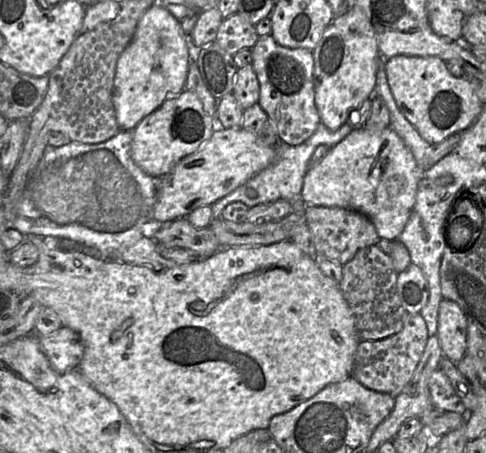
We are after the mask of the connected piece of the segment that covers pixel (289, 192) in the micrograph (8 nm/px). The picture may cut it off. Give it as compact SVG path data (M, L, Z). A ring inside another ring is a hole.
M320 122L312 136L302 144L292 146L280 142L276 147L275 159L268 167L211 205L212 219L221 218L223 209L228 204L237 201L252 208L259 204L265 204L279 199L294 200L301 197L304 176L309 169L309 161L316 147L321 144L333 147L343 140L352 130L353 127L347 122L336 131L329 130L322 122Z

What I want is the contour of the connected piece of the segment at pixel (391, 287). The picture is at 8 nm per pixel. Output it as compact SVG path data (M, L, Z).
M376 245L359 250L343 265L339 287L353 315L360 341L381 340L402 330L408 313L397 294L397 275L391 257Z

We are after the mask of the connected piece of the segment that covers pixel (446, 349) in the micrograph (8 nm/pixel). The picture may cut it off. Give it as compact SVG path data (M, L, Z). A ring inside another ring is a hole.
M442 298L438 308L436 335L443 356L458 363L467 352L467 321L456 302Z

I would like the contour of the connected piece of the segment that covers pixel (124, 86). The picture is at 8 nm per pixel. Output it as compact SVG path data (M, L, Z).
M153 5L140 18L131 42L120 55L114 77L112 101L118 127L132 131L147 115L158 109L168 98L176 97L184 89L190 66L188 37L166 6Z

